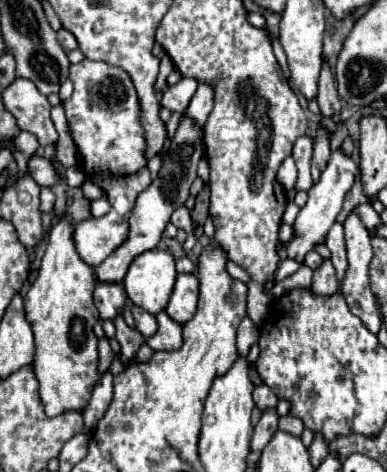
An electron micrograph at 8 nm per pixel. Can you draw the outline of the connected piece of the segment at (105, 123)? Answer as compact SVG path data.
M84 59L70 67L74 83L72 97L64 103L70 135L82 157L82 169L102 179L114 175L132 175L146 167L146 139L142 125L142 107L130 75L102 61Z

